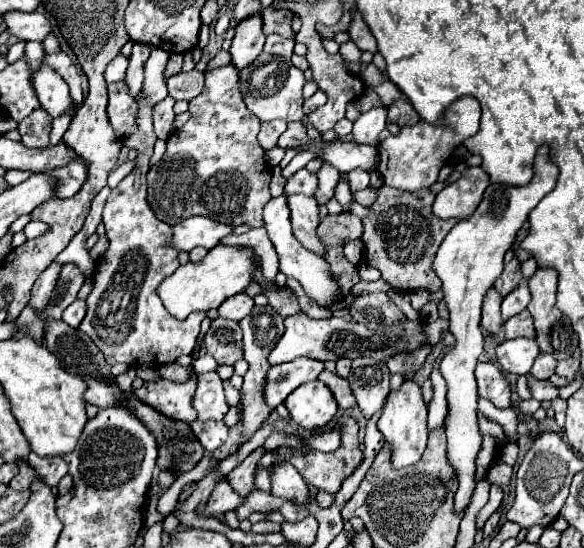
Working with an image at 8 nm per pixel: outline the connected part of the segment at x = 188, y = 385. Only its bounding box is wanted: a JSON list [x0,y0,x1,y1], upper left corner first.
[135,370,197,422]

